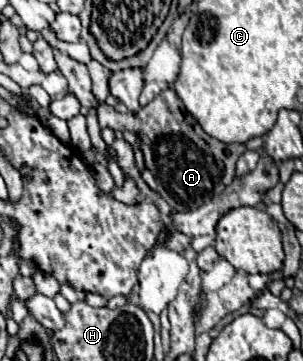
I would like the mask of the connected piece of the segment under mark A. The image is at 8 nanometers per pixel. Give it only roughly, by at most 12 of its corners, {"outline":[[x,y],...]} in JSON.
{"outline":[[54,50],[68,90],[102,128],[142,134],[160,196],[188,212],[234,180],[244,144],[208,136],[174,90],[134,114],[92,94]]}

